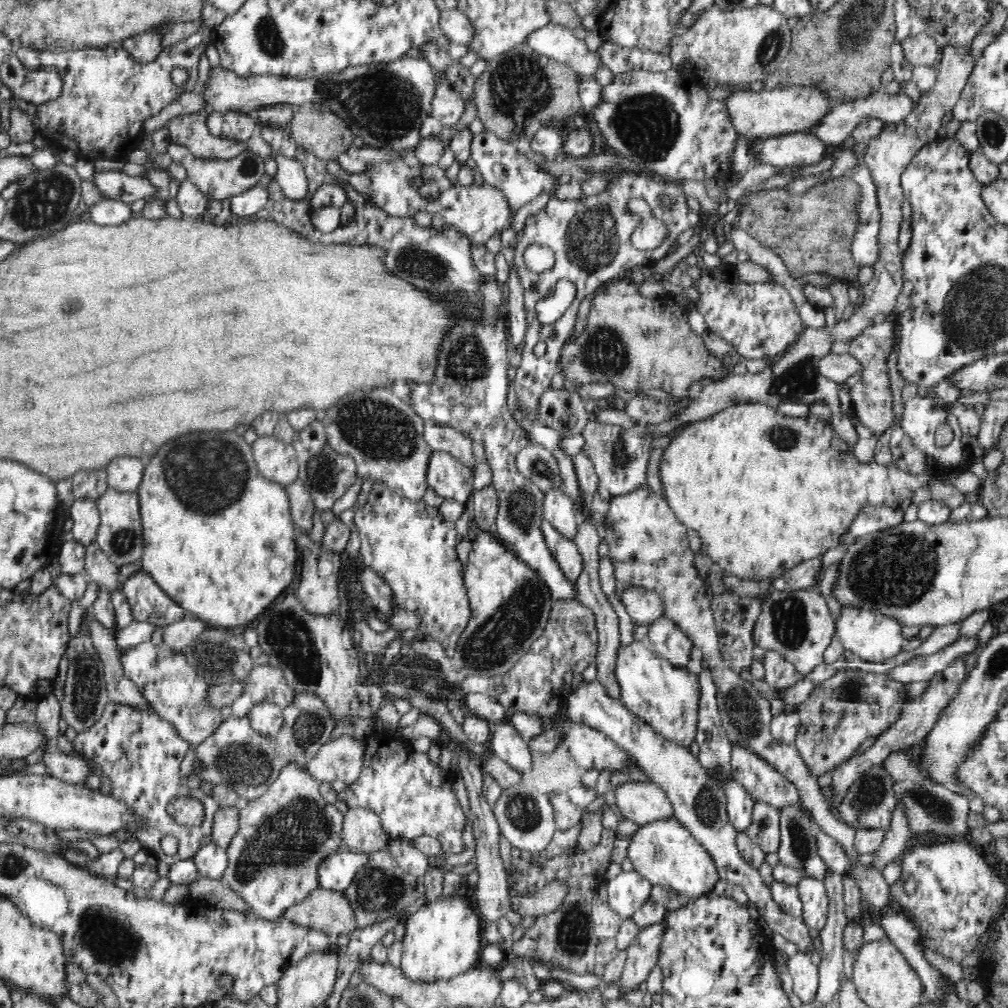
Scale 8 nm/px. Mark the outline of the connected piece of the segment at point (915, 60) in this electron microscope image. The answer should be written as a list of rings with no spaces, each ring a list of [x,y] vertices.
[[[925,32],[904,37],[901,48],[906,61],[913,68],[921,65],[932,66],[941,54],[936,40]]]

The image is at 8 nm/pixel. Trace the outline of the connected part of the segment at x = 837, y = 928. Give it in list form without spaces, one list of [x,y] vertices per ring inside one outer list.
[[[828,870],[828,876],[822,880],[828,889],[829,915],[819,932],[823,950],[820,954],[819,983],[813,1000],[818,1006],[824,1006],[834,1000],[842,975],[842,951],[845,949],[843,932],[850,920],[845,913],[841,876],[842,874],[834,874]]]

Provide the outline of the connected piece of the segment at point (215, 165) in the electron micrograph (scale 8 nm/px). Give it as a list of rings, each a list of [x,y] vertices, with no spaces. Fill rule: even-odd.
[[[170,139],[167,152],[173,161],[180,162],[186,168],[187,180],[192,182],[208,200],[224,200],[239,196],[242,192],[254,188],[265,173],[266,158],[255,153],[253,150],[242,151],[238,156],[228,160],[206,160],[199,159],[192,154],[188,147],[176,144]]]

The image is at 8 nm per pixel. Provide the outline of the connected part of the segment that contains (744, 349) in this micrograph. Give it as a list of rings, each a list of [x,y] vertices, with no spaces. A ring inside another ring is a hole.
[[[700,262],[698,278],[692,279],[692,286],[700,294],[695,301],[698,312],[704,316],[707,332],[722,337],[736,347],[746,359],[778,358],[790,348],[804,332],[805,325],[790,298],[788,289],[782,283],[744,282],[736,266],[730,263],[712,266]]]

